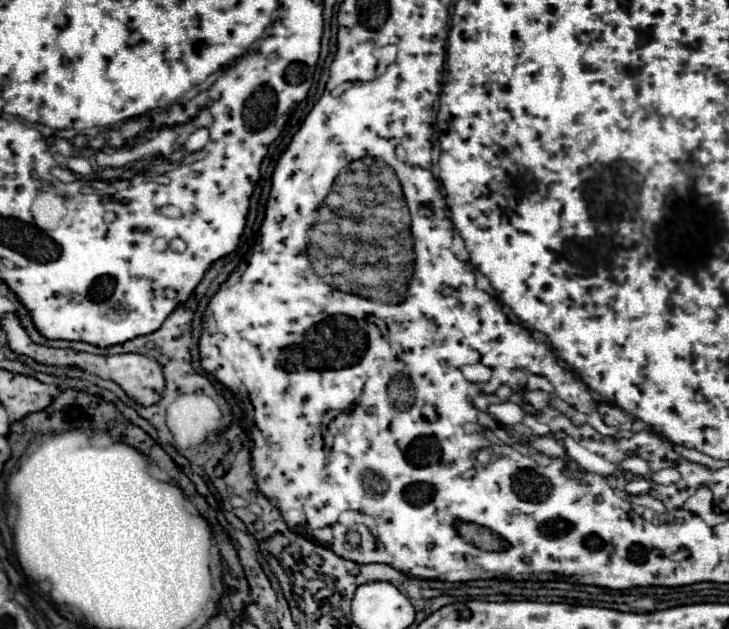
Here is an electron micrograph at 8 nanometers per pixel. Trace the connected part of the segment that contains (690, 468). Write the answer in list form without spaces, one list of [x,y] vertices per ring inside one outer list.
[[[678,458],[678,462],[676,462],[676,466],[682,470],[682,482],[680,484],[684,484],[684,490],[686,490],[686,498],[688,496],[692,496],[700,486],[708,486],[708,488],[712,488],[712,478],[706,474],[708,470],[706,468],[696,468],[694,464],[688,464],[688,462],[684,462],[684,466],[682,466],[682,458]]]

